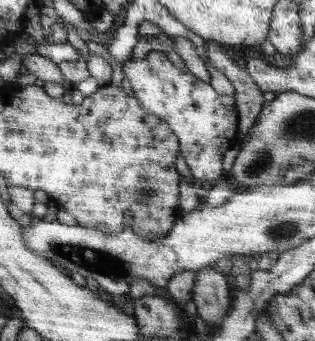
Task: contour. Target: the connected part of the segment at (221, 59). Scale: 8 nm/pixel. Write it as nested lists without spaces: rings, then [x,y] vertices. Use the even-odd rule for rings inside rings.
[[[206,41],[206,48],[212,66],[222,72],[234,86],[238,114],[240,114],[238,138],[239,140],[245,138],[264,106],[263,92],[246,69],[240,68],[235,61],[226,57],[221,51],[220,43]]]

